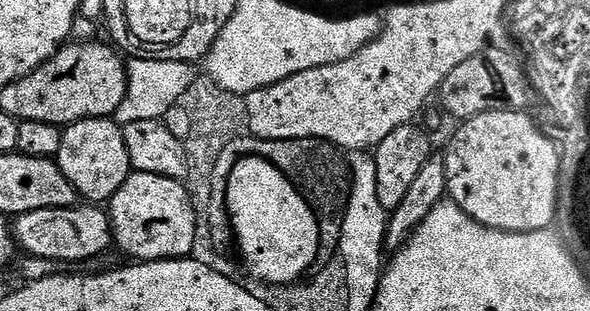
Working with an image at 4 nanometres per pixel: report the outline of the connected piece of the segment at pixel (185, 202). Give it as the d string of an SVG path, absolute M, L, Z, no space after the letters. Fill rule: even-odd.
M132 172L109 202L114 244L136 262L173 261L191 257L194 247L193 204L183 181Z

